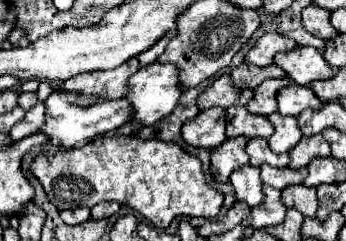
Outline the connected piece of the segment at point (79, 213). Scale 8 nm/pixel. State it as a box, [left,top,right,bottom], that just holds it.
[60,208,90,224]

